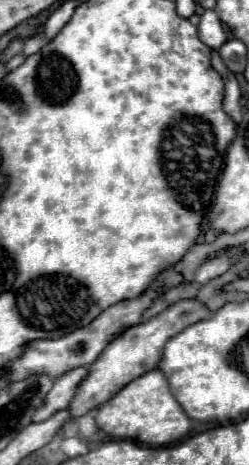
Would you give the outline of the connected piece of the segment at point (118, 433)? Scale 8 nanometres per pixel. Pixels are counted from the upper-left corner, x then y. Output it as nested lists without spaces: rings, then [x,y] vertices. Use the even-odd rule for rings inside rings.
[[[153,369],[135,381],[127,383],[115,397],[95,409],[95,421],[101,431],[115,439],[133,439],[143,445],[171,445],[185,437],[191,429],[191,419],[171,395],[163,371]]]

